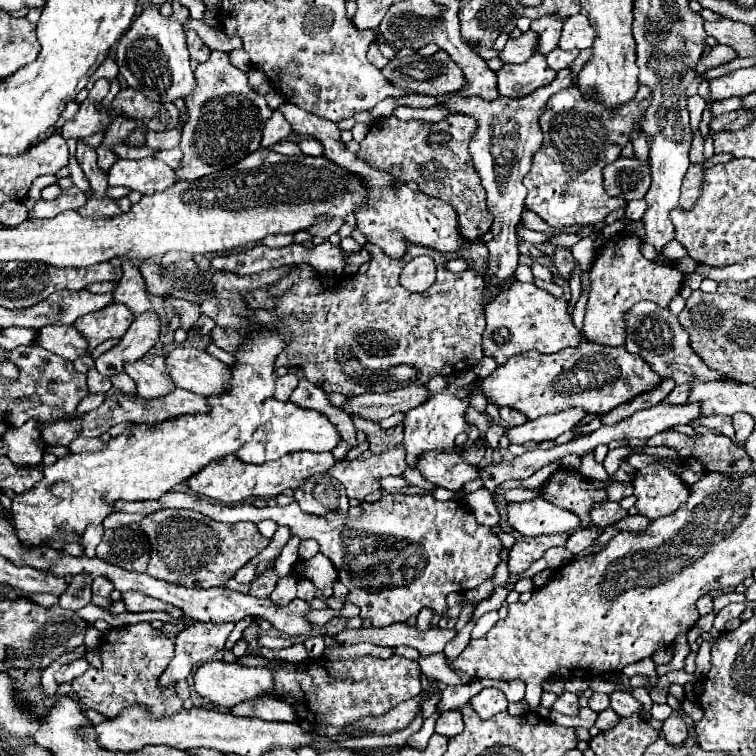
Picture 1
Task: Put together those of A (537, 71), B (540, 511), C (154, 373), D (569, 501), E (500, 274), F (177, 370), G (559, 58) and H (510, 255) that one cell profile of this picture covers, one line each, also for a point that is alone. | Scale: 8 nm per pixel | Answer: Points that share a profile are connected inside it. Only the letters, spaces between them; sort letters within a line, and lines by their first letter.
A
B
C
D
E H
F
G

